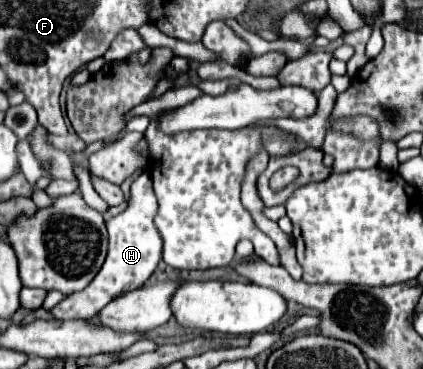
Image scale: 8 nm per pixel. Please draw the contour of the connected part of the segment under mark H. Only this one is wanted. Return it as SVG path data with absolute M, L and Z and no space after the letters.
M142 173L130 189L130 199L128 199L128 209L122 211L120 215L112 217L106 227L110 235L110 247L108 247L108 257L104 261L104 267L98 271L98 275L92 279L92 283L82 289L72 293L70 297L64 297L54 309L50 309L54 319L66 321L66 319L94 319L104 305L114 301L116 297L138 289L146 283L146 279L154 273L158 261L162 259L162 243L160 235L154 227L154 215L156 215L156 197L152 191L152 179L148 173Z

